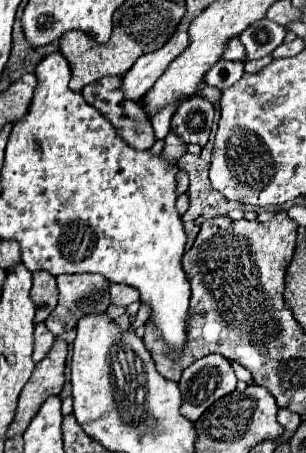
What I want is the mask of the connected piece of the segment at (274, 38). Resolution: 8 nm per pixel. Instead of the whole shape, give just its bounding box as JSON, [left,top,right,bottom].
[239,18,285,60]

